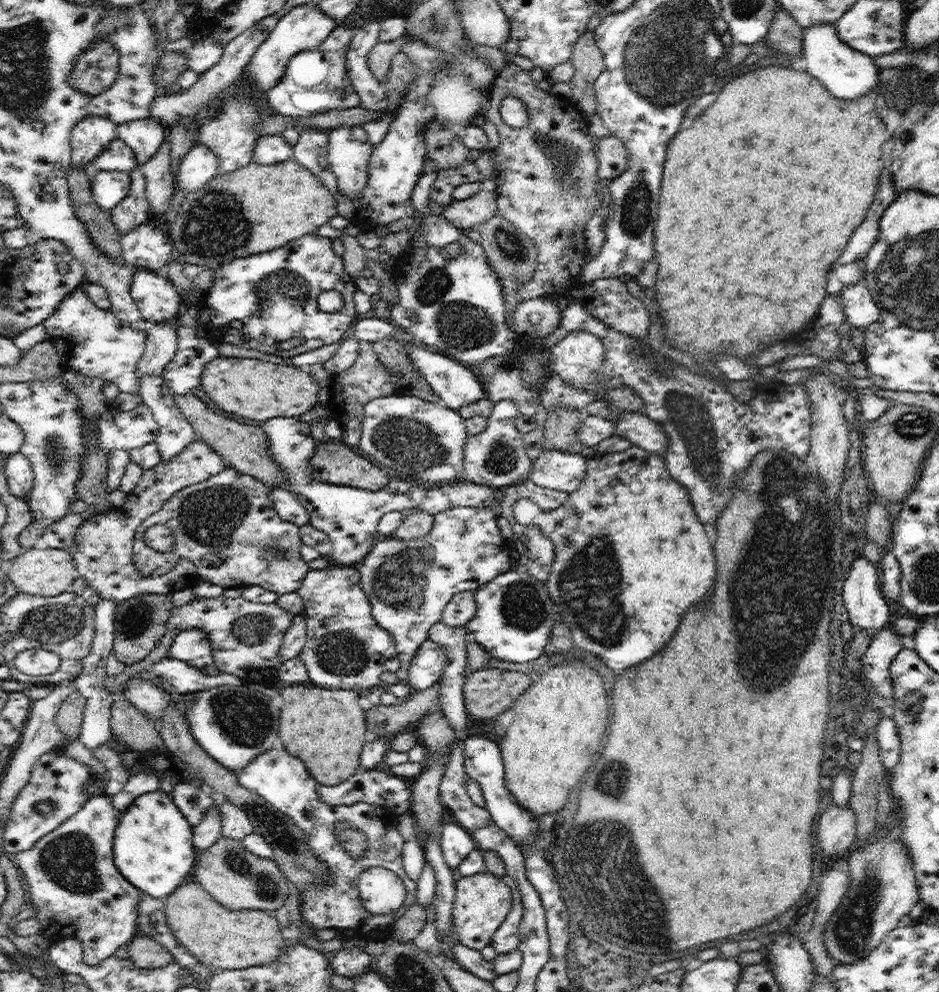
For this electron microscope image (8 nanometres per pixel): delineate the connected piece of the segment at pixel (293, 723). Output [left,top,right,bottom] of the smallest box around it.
[278,683,370,786]

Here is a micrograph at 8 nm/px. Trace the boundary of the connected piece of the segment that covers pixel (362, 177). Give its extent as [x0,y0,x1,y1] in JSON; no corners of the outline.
[327,125,373,200]

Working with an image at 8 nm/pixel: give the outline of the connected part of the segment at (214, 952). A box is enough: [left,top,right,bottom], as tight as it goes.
[163,879,284,969]

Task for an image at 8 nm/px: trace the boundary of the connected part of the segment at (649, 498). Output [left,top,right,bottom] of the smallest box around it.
[513,445,716,670]

